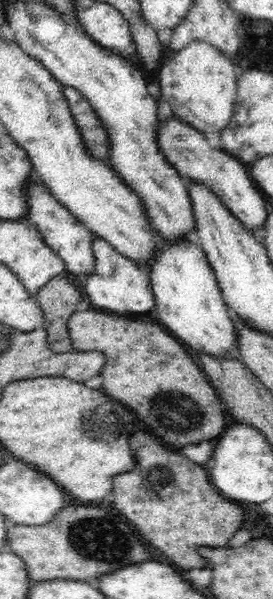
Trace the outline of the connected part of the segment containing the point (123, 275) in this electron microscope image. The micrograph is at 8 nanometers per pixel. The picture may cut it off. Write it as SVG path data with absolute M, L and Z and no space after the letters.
M95 237L92 246L95 250L95 271L80 279L85 295L89 296L91 307L121 315L150 313L155 303L155 295L152 294L153 285L149 284L147 270L130 261L125 255L117 253L103 238Z

